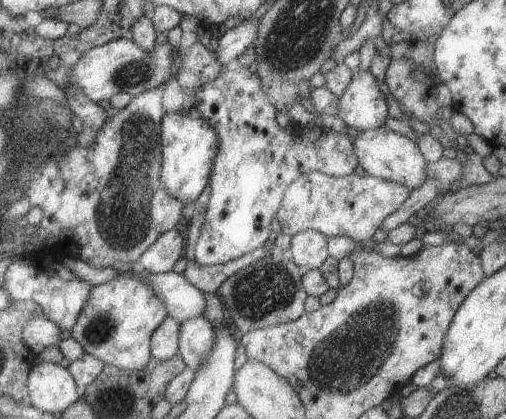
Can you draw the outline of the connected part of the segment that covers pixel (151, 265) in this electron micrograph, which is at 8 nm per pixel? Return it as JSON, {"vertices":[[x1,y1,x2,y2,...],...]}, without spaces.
{"vertices":[[178,227,166,231,140,255,139,263,152,274,171,272,174,263,183,256,183,239]]}

